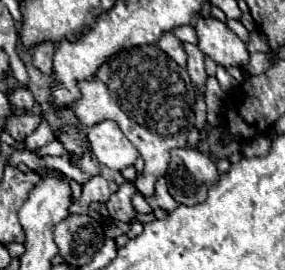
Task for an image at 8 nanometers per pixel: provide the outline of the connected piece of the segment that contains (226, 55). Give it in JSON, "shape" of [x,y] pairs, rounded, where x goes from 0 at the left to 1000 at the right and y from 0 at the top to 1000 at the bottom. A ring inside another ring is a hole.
{"shape":[[[695,59],[681,111],[695,141],[695,178],[758,237],[835,252],[870,244],[877,200],[863,185],[863,163],[786,81],[758,67]]]}

